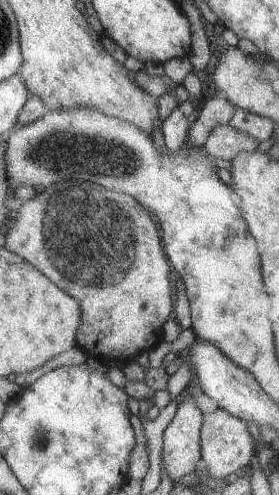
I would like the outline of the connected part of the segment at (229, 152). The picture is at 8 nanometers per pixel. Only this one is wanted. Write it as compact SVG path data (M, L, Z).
M224 124L213 128L204 147L212 159L223 158L231 161L239 152L255 151L260 143L253 135Z

